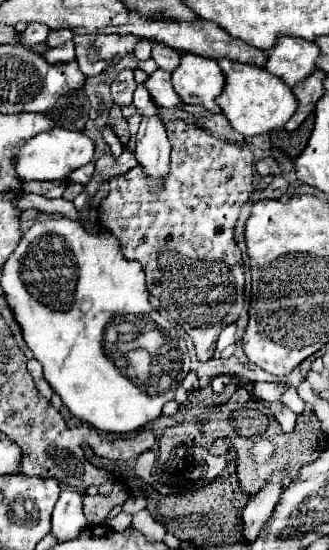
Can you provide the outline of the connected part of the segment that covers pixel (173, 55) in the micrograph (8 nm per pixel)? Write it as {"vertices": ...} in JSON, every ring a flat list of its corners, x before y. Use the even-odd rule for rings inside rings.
{"vertices":[[153,44,153,54,151,58,157,62,157,66,161,70,167,70,167,72,173,72,175,66,179,66,179,60,181,60,181,52,177,52,175,48,169,48,165,44]]}

